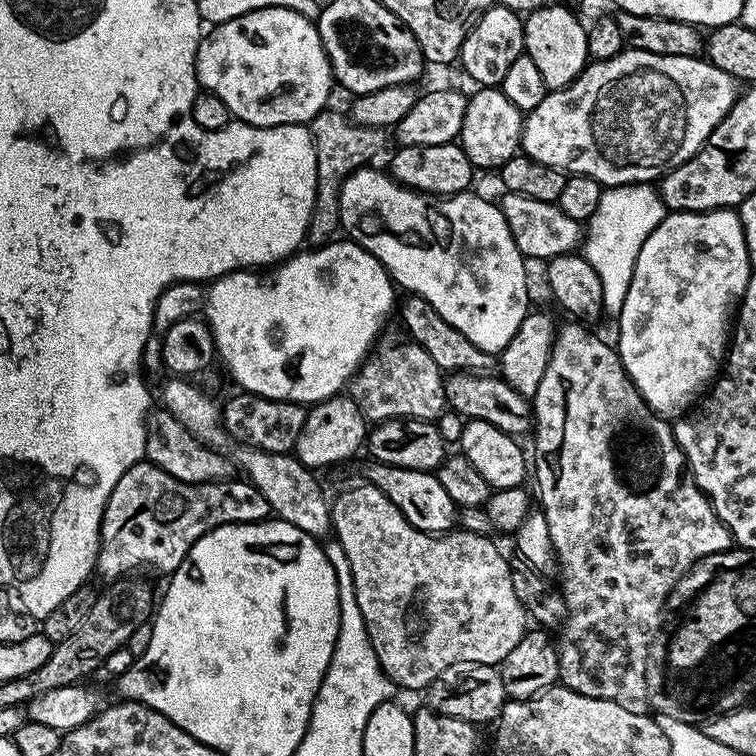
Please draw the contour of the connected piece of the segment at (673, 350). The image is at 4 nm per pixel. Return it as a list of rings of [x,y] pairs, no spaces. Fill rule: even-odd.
[[[715,208],[713,212],[668,212],[661,224],[650,234],[650,238],[646,238],[646,242],[642,242],[642,250],[638,250],[638,258],[634,262],[634,274],[630,278],[630,290],[626,290],[626,302],[620,304],[620,315],[618,317],[620,344],[618,343],[618,351],[626,374],[632,379],[634,386],[640,391],[644,401],[651,406],[653,412],[665,418],[679,418],[697,403],[701,393],[715,381],[722,365],[725,363],[726,349],[730,344],[730,318],[737,315],[737,305],[744,299],[748,278],[753,275],[753,272],[754,268],[748,262],[742,222],[731,208]]]

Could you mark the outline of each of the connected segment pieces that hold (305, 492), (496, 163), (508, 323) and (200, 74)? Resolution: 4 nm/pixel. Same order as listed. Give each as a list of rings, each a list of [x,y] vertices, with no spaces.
[[[237,443],[236,449],[230,452],[230,459],[237,469],[240,468],[249,484],[253,484],[255,488],[262,494],[262,498],[266,498],[269,509],[279,519],[290,522],[294,526],[298,526],[298,530],[302,530],[306,534],[317,538],[324,538],[329,535],[332,528],[332,513],[330,511],[329,501],[324,501],[324,492],[320,489],[320,484],[315,480],[313,469],[306,468],[301,460],[296,459],[295,455],[286,452],[267,452],[261,448],[252,448],[248,444]]]
[[[480,86],[475,91],[476,93],[468,96],[466,118],[462,118],[458,143],[464,149],[466,158],[470,158],[473,169],[498,170],[511,156],[521,151],[520,139],[524,133],[524,116],[499,87]]]
[[[365,166],[352,172],[340,188],[340,225],[343,231],[346,230],[345,235],[355,243],[362,245],[371,256],[378,258],[378,262],[383,264],[393,281],[401,289],[403,289],[402,287],[405,288],[403,290],[405,293],[426,298],[426,302],[430,302],[430,306],[434,306],[434,310],[438,310],[438,314],[442,314],[442,318],[446,322],[450,322],[450,326],[462,330],[462,334],[466,334],[466,338],[470,338],[470,342],[474,342],[474,346],[478,346],[484,352],[493,354],[501,352],[506,346],[506,342],[510,342],[510,338],[514,338],[518,326],[522,326],[522,318],[528,315],[530,305],[528,305],[526,258],[518,250],[517,243],[514,242],[513,236],[510,234],[510,228],[506,224],[505,216],[502,214],[499,205],[495,201],[490,202],[470,190],[457,192],[446,197],[430,195],[428,192],[419,192],[416,189],[400,185],[389,173],[385,171],[383,173],[375,168],[374,166]]]
[[[274,6],[222,22],[210,32],[196,51],[196,79],[203,91],[218,94],[226,102],[241,125],[305,125],[327,107],[334,77],[313,21],[294,10]]]

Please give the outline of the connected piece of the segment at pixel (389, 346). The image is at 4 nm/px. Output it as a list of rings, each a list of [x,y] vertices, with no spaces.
[[[384,334],[377,339],[373,349],[368,353],[360,369],[350,381],[350,395],[352,401],[362,410],[364,419],[369,422],[379,422],[382,420],[430,420],[438,421],[440,416],[446,411],[446,401],[444,398],[445,373],[440,371],[438,362],[422,350],[422,346],[411,338],[399,340],[396,336]]]

